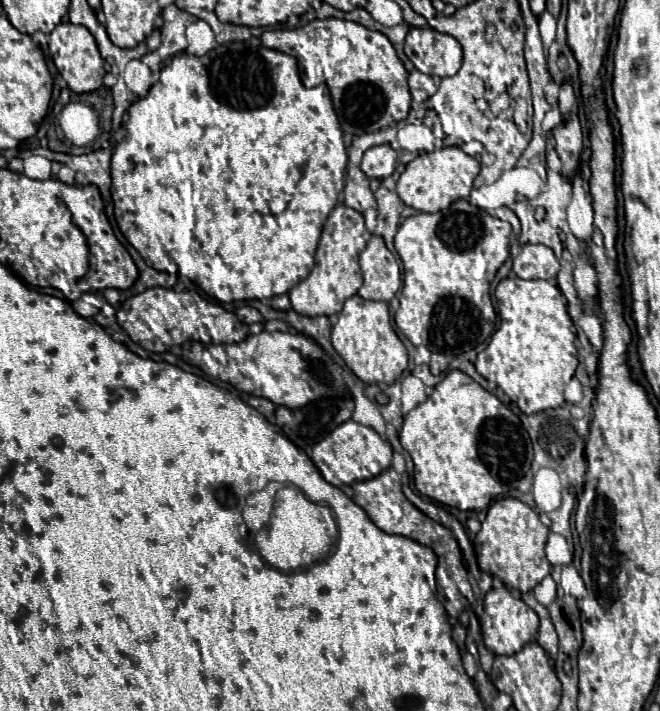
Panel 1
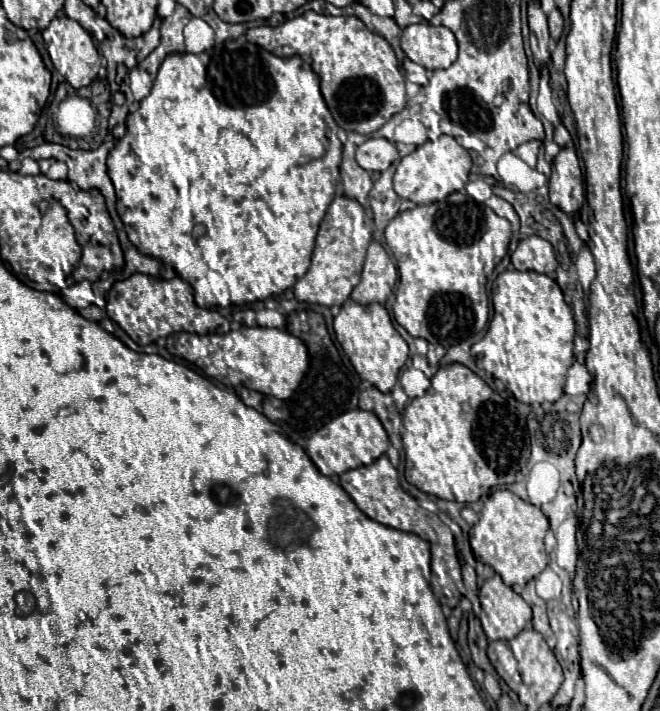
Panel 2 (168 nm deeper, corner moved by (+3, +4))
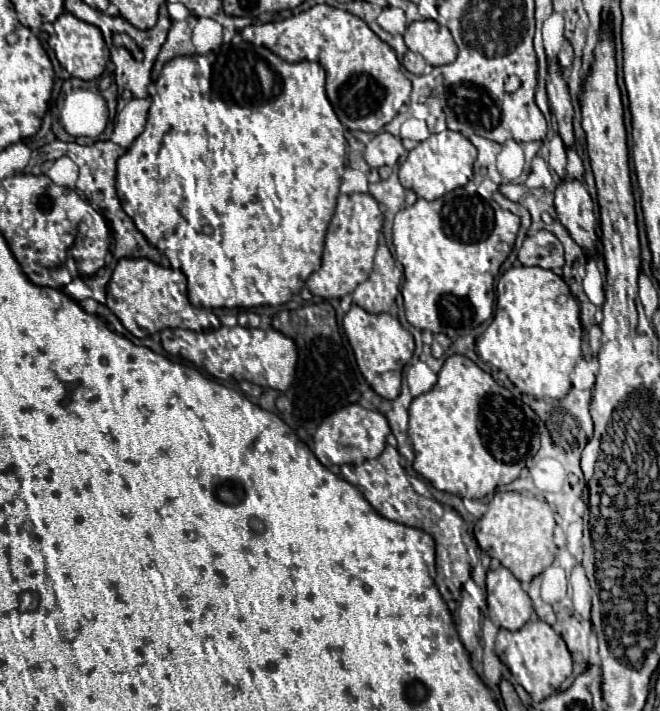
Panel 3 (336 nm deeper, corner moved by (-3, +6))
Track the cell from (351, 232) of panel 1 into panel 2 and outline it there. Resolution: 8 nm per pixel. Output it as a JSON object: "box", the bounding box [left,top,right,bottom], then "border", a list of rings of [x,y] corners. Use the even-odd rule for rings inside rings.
{"box":[296,196,372,306],"border":[[[336,196],[320,224],[310,270],[296,282],[296,300],[320,306],[342,306],[360,282],[366,248],[372,240],[372,220],[364,208],[346,196]]]}

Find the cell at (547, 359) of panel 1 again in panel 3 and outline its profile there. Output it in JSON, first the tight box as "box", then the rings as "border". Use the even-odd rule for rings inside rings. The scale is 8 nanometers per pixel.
{"box":[476,266,582,398],"border":[[[518,266],[506,270],[498,280],[496,312],[490,326],[476,340],[476,354],[482,362],[506,372],[510,382],[534,398],[564,398],[572,386],[572,370],[582,358],[582,324],[578,302],[566,282],[552,270],[540,266]]]}

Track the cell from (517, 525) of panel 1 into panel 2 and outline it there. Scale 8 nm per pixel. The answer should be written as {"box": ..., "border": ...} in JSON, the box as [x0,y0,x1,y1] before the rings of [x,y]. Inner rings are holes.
{"box":[470,490,548,586],"border":[[[510,490],[492,492],[480,512],[478,524],[470,530],[470,546],[474,558],[492,566],[504,584],[526,586],[548,566],[548,554],[544,550],[544,534],[548,532],[548,518],[540,508],[524,502]]]}

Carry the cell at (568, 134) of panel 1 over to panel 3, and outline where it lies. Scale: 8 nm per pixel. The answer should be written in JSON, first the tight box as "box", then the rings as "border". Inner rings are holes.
{"box":[554,180,596,256],"border":[[[564,180],[554,192],[554,206],[558,220],[568,234],[582,246],[588,256],[596,256],[596,216],[592,210],[592,198],[580,180]]]}

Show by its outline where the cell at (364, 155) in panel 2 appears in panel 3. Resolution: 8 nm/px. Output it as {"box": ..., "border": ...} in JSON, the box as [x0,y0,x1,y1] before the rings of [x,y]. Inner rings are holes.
{"box":[364,132,406,168],"border":[[[380,132],[366,144],[364,160],[372,168],[394,166],[402,154],[406,154],[406,150],[402,146],[402,140],[392,136],[392,134],[388,134],[388,132]]]}

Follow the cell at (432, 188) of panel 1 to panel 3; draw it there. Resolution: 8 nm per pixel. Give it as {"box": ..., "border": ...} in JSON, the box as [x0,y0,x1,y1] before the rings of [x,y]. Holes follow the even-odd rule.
{"box":[398,130,476,200],"border":[[[444,130],[440,134],[430,134],[424,142],[412,148],[406,162],[400,166],[398,174],[404,188],[414,190],[418,198],[434,200],[452,192],[454,188],[466,186],[466,182],[472,178],[474,160],[476,160],[476,148],[472,146],[472,142],[464,138],[460,132]]]}

